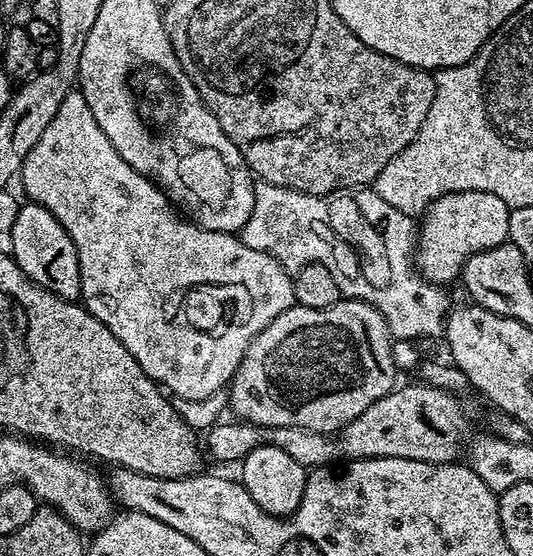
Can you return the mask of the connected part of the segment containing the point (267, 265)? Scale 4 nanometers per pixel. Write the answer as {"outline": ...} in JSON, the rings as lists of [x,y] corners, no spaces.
{"outline":[[[78,90],[66,94],[62,98],[62,106],[58,106],[58,114],[50,118],[50,126],[42,130],[42,138],[30,150],[26,162],[20,168],[18,184],[24,187],[29,201],[41,204],[62,224],[62,230],[70,234],[74,246],[78,250],[78,266],[80,267],[80,300],[98,322],[102,322],[134,354],[134,362],[142,366],[145,374],[178,399],[206,399],[215,392],[227,389],[231,385],[234,374],[244,357],[247,346],[244,336],[236,336],[236,340],[212,340],[212,336],[196,336],[191,326],[182,326],[179,323],[171,325],[167,322],[148,322],[142,326],[144,340],[136,340],[132,328],[122,328],[130,324],[124,308],[118,300],[118,294],[110,294],[110,290],[120,290],[120,272],[122,268],[134,268],[134,258],[150,256],[154,246],[172,246],[164,248],[162,252],[174,252],[176,256],[192,256],[196,260],[194,268],[188,272],[190,286],[195,286],[196,280],[244,280],[248,290],[256,299],[256,311],[263,317],[274,316],[284,312],[296,304],[296,295],[292,285],[293,277],[270,254],[262,250],[250,250],[239,235],[231,232],[211,232],[202,228],[191,219],[180,220],[181,213],[177,211],[171,200],[164,194],[162,188],[156,187],[147,176],[138,174],[114,146],[110,146],[110,138],[102,134],[102,126],[94,118],[86,98]]]}

